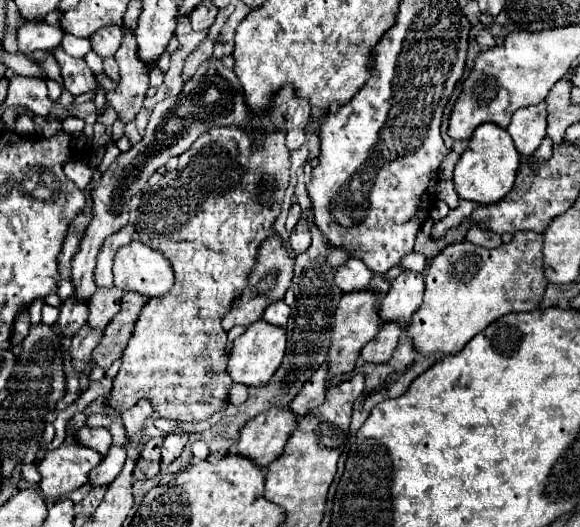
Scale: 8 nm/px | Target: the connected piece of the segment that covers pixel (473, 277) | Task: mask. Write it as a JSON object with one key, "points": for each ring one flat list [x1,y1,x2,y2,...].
{"points":[[520,231,514,233,514,239,510,243,502,243,496,249,476,249,476,245,472,245,470,241,448,245,440,255,432,259,424,283,426,283,424,301,420,309,412,315,412,321,408,325,408,337,412,341,412,347,424,357,430,355,446,357,450,353,458,353,476,333,486,329,498,317,514,311,536,309,540,297,548,287,542,269,542,235,532,231]]}

